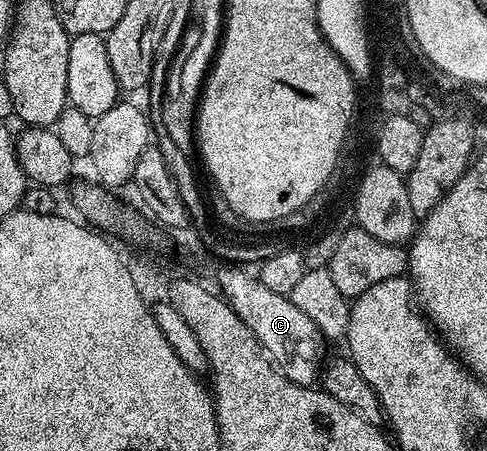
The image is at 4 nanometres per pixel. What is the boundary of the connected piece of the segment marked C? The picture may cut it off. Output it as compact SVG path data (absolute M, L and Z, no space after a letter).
M222 267L218 273L217 286L221 296L262 344L266 356L289 381L297 385L313 386L320 373L318 349L314 346L320 341L318 329L312 319L308 319L308 315L304 315L304 311L300 311L300 307L290 301L287 294L268 291L268 287L258 282L257 276L250 274L249 277L246 273L249 272L242 267Z

